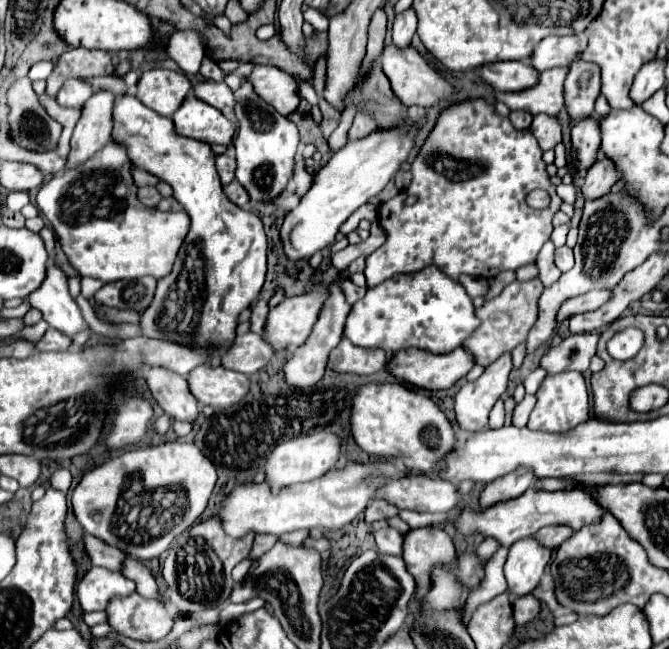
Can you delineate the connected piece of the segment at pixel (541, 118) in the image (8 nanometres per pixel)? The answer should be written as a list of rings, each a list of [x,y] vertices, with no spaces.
[[[537,114],[531,124],[531,132],[537,138],[541,150],[551,150],[561,142],[561,124],[555,116]]]

